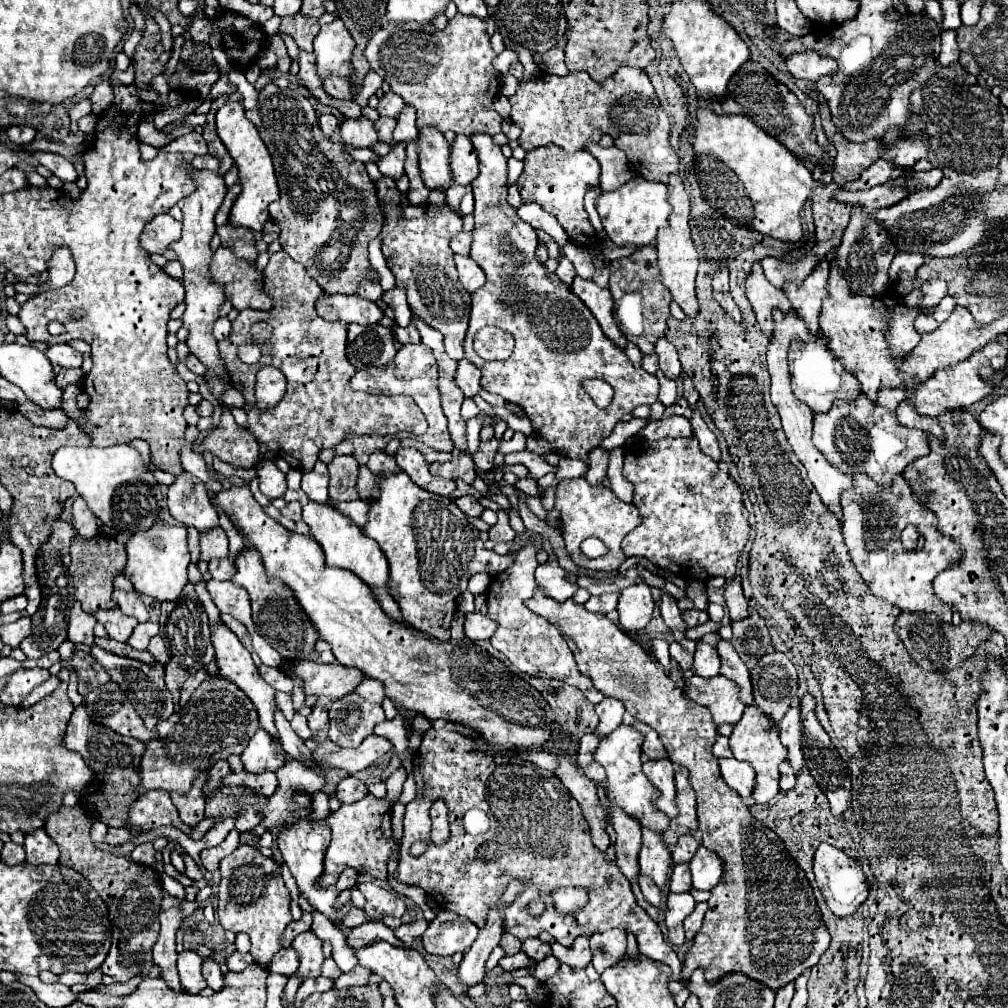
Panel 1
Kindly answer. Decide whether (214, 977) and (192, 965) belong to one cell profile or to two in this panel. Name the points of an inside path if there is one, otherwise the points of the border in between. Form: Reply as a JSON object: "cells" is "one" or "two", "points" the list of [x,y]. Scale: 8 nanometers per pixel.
{"cells":"two","points":[[204,958],[202,965],[202,975],[204,976],[205,982],[207,982],[207,986]]}

